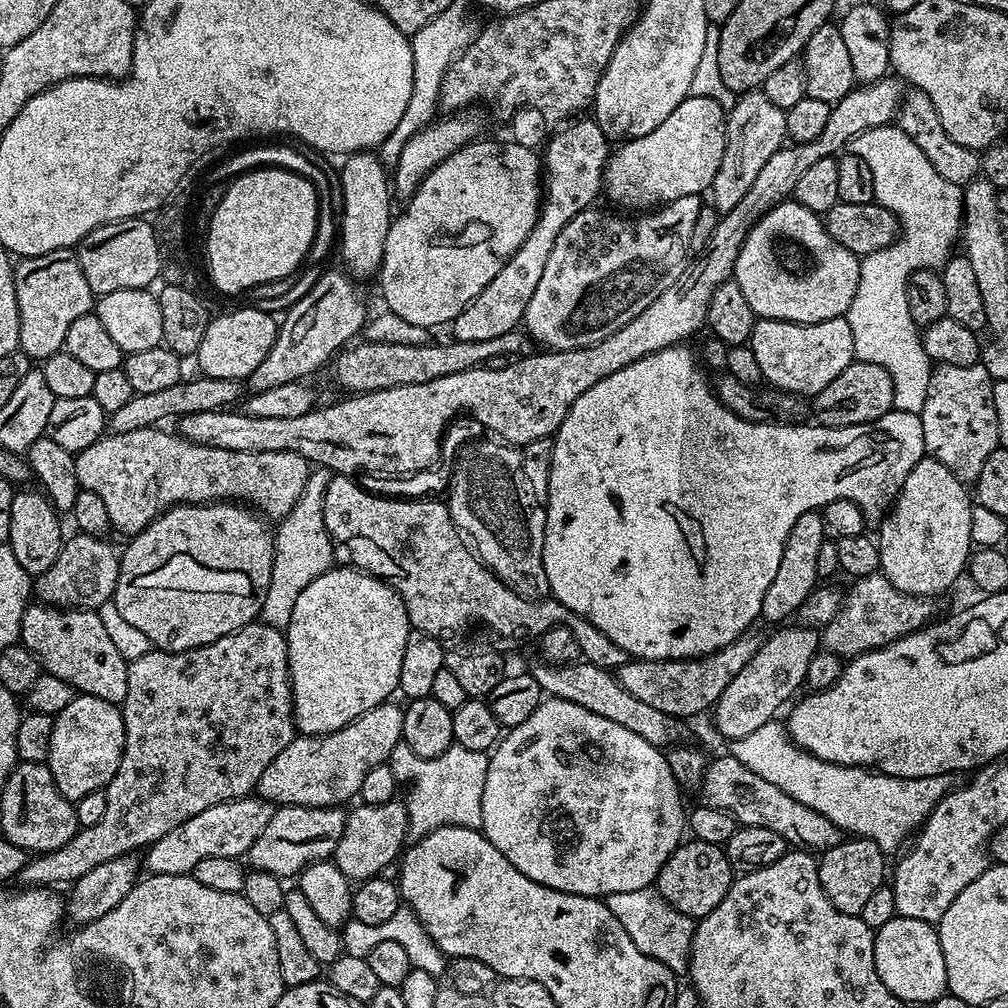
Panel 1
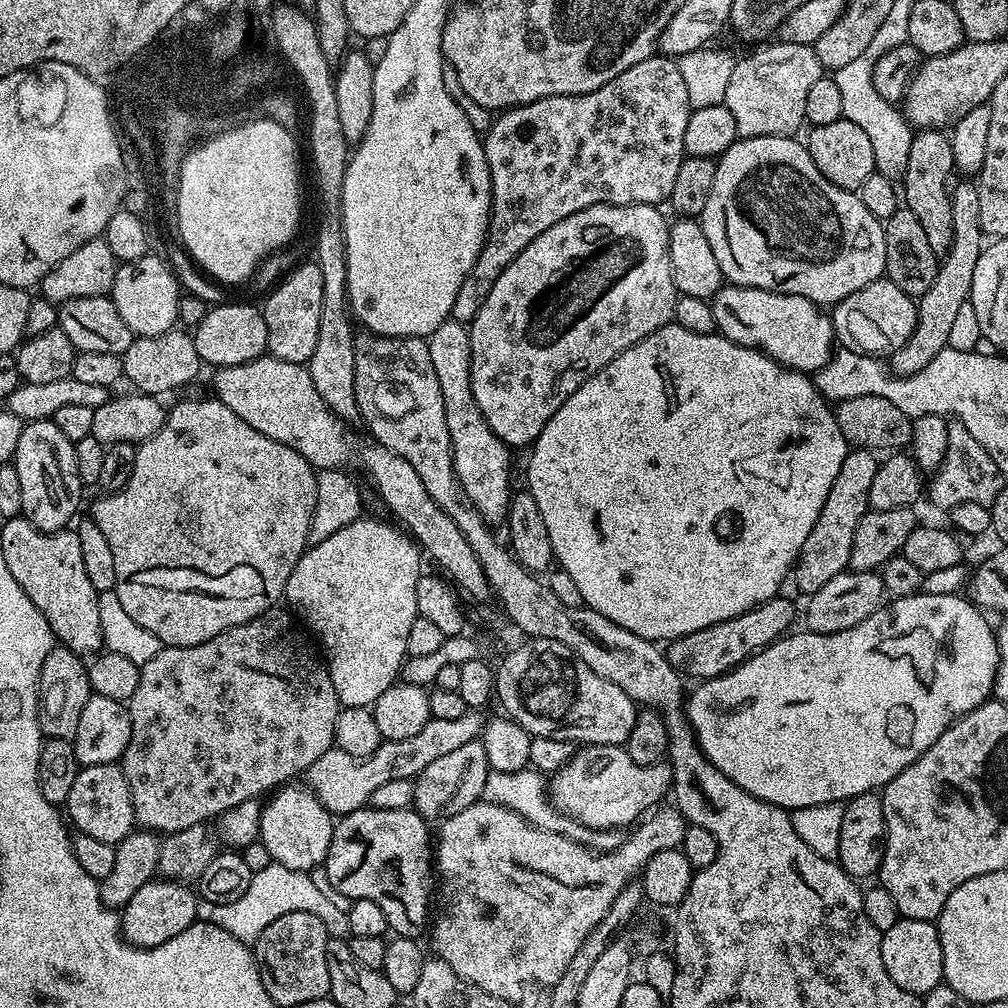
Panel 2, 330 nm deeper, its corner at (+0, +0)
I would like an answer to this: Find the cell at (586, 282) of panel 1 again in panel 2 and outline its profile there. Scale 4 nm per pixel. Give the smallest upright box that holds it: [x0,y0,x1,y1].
[468,204,677,449]

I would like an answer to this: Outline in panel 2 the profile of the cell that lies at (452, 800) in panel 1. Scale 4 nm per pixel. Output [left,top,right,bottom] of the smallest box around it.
[483,766,626,852]

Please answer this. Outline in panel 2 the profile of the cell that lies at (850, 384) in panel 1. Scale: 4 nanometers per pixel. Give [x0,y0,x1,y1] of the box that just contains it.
[890,184,982,376]

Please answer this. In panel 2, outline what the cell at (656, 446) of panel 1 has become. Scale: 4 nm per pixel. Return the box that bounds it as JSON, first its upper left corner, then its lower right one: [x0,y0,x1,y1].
[526,322,849,642]

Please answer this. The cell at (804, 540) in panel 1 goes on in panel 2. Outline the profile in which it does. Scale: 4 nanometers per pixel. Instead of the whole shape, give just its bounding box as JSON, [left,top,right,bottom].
[794,448,878,594]

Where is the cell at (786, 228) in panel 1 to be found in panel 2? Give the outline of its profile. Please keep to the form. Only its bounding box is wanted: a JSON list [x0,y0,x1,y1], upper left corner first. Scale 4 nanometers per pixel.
[698,136,886,306]

